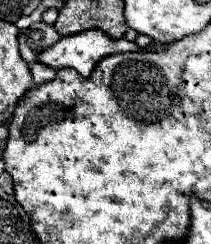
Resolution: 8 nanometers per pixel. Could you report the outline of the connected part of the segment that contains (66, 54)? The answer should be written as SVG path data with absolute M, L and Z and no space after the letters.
M87 30L75 36L61 38L57 44L49 46L47 50L39 52L37 62L59 70L59 68L75 68L81 76L91 76L95 64L109 54L115 52L135 52L139 46L125 38L111 40L107 34L99 30Z

